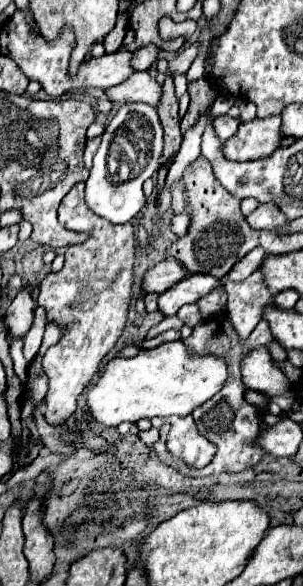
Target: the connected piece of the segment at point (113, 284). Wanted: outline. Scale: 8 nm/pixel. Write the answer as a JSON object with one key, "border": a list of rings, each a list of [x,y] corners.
{"border":[[[77,183],[63,197],[59,205],[59,223],[75,231],[91,231],[91,237],[81,245],[69,247],[65,251],[65,267],[59,273],[49,273],[39,283],[37,303],[45,307],[47,319],[67,327],[63,339],[43,355],[43,371],[49,377],[45,419],[51,425],[65,423],[75,413],[79,395],[97,375],[103,357],[121,337],[129,315],[135,263],[133,225],[111,225],[97,217],[85,203],[85,183]]]}

